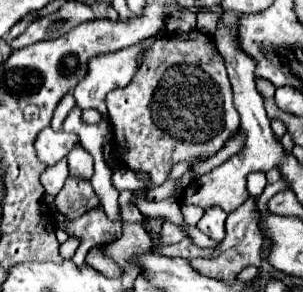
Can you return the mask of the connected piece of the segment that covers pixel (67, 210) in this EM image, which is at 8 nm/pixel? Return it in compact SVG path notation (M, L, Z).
M68 177L62 191L54 199L56 211L68 219L76 219L96 207L102 207L98 195L94 193L89 181Z

